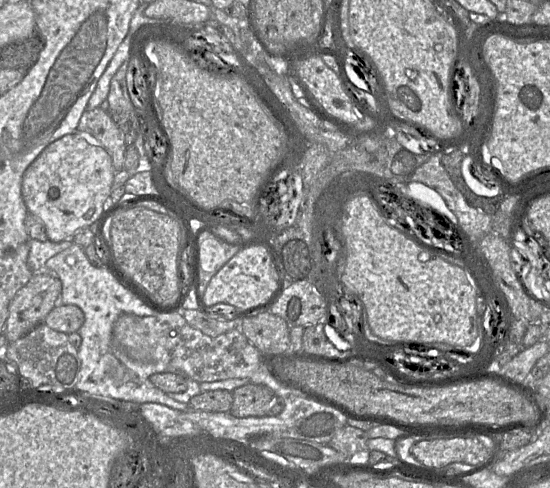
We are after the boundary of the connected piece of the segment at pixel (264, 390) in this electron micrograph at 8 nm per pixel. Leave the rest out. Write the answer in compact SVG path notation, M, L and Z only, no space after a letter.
M248 383L236 388L232 395L233 403L229 412L237 418L268 416L269 409L274 405L274 393L264 385Z

